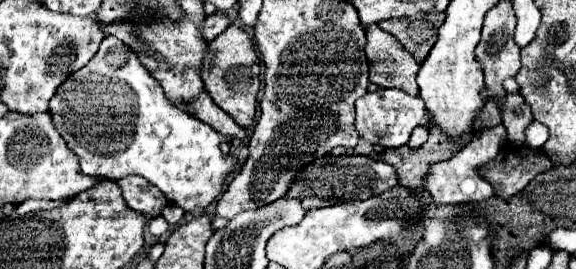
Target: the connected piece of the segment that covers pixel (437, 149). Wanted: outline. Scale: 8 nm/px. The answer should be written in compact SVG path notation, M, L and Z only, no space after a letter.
M431 127L429 139L419 149L401 145L397 149L385 149L377 159L379 161L385 159L385 163L395 167L397 179L403 187L421 189L421 183L423 183L429 167L437 161L445 161L445 159L453 157L463 145L469 143L469 139L471 139L471 135L465 141L455 143L439 127Z

